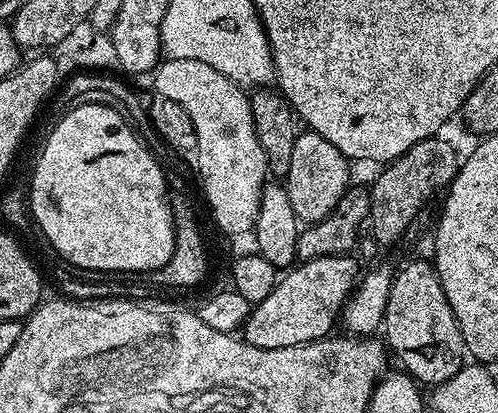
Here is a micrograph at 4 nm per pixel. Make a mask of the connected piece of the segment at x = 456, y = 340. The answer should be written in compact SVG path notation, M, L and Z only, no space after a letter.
M428 259L413 260L405 269L398 271L393 278L391 294L387 298L387 310L383 321L384 343L388 351L397 355L402 369L422 385L436 386L447 382L466 363L467 353L461 337L455 314L447 302L447 294L437 277L437 270Z

